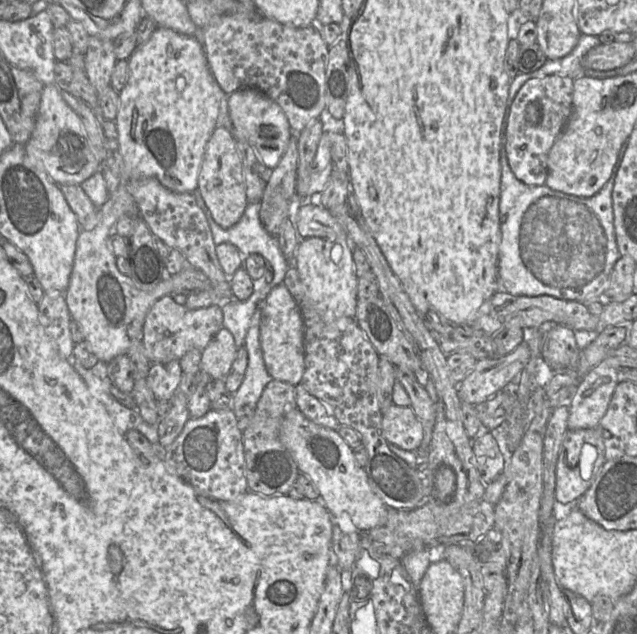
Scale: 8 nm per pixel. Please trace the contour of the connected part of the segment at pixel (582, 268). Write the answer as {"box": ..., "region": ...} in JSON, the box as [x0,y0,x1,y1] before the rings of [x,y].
{"box":[498,134,621,305],"region":[[[505,134],[500,145],[500,201],[499,219],[501,241],[498,252],[499,290],[514,296],[551,296],[557,299],[589,303],[599,301],[602,305],[611,302],[603,298],[609,285],[612,269],[621,257],[615,237],[612,191],[620,167],[617,162],[606,184],[591,197],[577,197],[554,191],[543,185],[527,185],[513,174],[506,156]]]}

